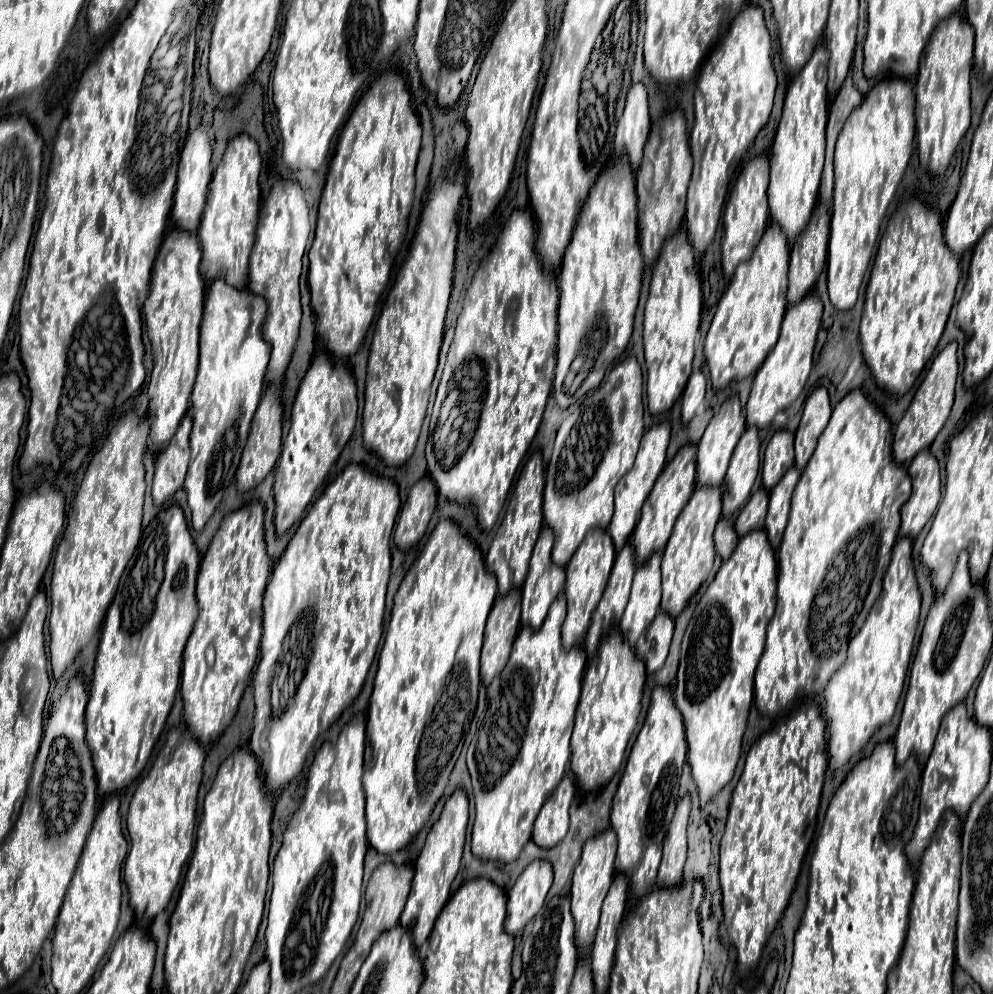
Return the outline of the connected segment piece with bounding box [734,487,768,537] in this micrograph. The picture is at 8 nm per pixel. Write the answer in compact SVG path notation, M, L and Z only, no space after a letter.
M760 487L750 501L744 505L744 509L740 511L734 529L736 533L742 537L748 531L754 529L764 529L764 517L766 517L766 509L768 509L768 491L764 487Z

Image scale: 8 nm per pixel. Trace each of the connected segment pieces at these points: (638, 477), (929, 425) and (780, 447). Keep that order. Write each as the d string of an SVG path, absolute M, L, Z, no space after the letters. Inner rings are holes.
M658 423L650 429L646 429L642 441L640 441L640 449L638 449L638 455L636 455L636 461L634 461L634 467L624 475L624 487L614 495L614 517L610 521L610 527L608 527L608 533L614 541L614 549L620 551L624 547L624 543L628 541L638 517L640 517L640 509L648 497L648 493L652 491L652 485L656 481L656 477L662 473L664 469L664 463L666 463L666 447L668 447L668 441L670 441L670 423Z
M952 341L932 361L932 365L930 365L924 381L916 389L916 395L914 395L910 407L906 409L904 417L900 419L900 423L896 427L896 435L894 435L894 459L900 465L908 465L918 451L928 449L932 445L934 437L938 435L938 431L944 427L944 423L946 423L946 419L950 415L950 409L952 409L952 401L954 401L956 377L958 377L956 341Z
M778 431L770 439L764 451L762 463L762 485L770 491L794 463L794 433Z

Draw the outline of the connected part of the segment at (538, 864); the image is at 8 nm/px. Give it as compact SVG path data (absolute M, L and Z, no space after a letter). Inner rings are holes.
M532 861L514 887L508 891L508 911L504 929L514 935L520 933L526 923L544 905L546 893L552 885L552 865L548 861Z

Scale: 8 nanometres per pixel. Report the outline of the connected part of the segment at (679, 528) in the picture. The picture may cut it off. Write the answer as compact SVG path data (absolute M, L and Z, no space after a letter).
M698 485L682 509L682 513L676 519L674 531L670 535L670 541L666 545L664 557L662 557L662 605L660 609L668 615L676 617L688 599L698 591L698 587L708 579L708 573L714 563L714 541L712 533L720 519L722 509L722 493L718 487Z

